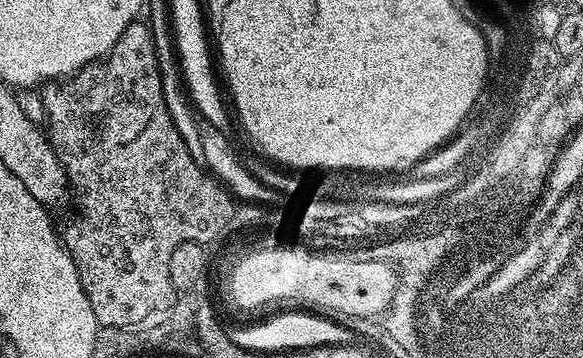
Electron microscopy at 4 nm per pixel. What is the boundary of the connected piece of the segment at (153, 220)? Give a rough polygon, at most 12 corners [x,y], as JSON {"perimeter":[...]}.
{"perimeter":[[153,32],[44,88],[98,324],[174,295],[233,213],[167,109]]}

